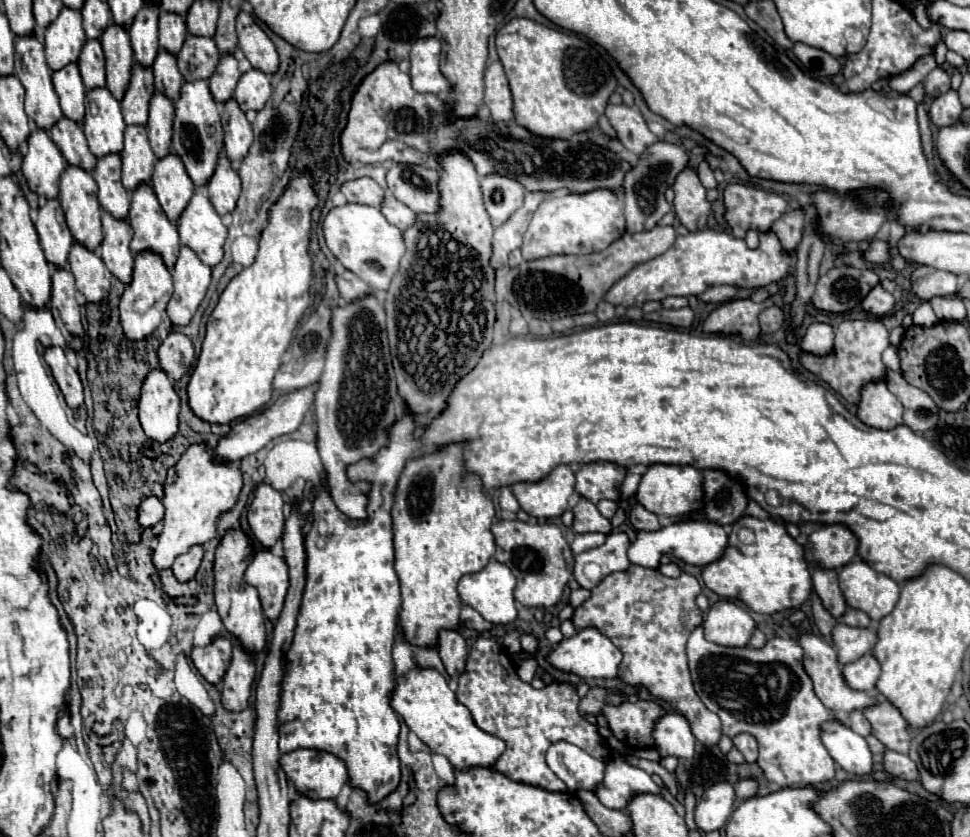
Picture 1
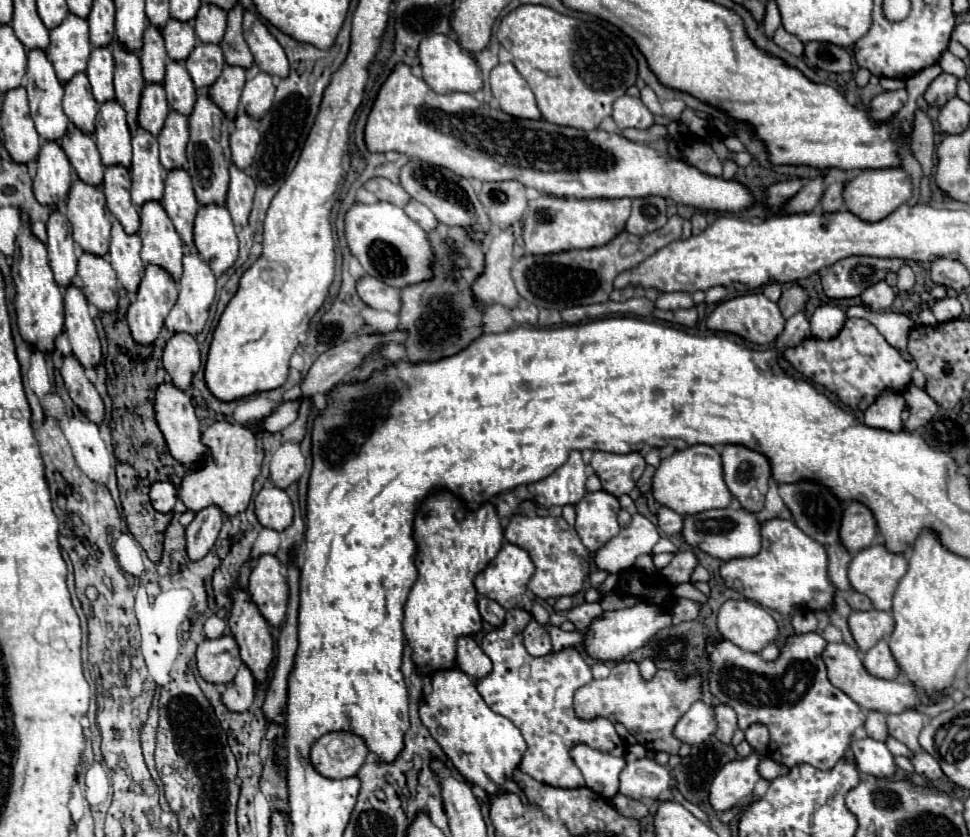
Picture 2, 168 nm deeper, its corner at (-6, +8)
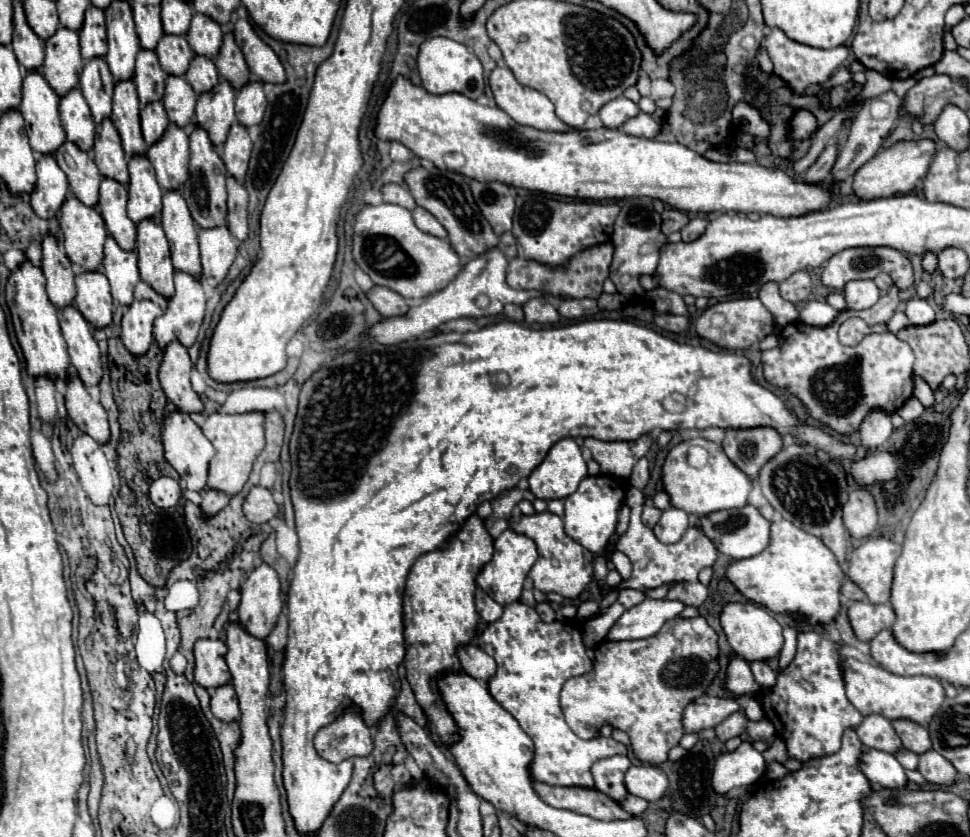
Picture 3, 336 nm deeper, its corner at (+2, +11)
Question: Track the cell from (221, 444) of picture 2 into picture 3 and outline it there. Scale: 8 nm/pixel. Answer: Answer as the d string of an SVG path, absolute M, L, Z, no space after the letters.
M248 412L248 414L210 414L202 426L204 434L210 434L212 446L216 448L216 456L210 462L208 472L208 488L220 488L228 496L234 496L246 484L252 462L264 448L264 412Z

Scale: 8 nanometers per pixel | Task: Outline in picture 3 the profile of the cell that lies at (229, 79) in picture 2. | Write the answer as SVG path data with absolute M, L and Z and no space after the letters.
M222 80L208 96L198 96L196 104L196 124L208 132L208 138L218 148L224 144L234 116L234 88L230 82Z

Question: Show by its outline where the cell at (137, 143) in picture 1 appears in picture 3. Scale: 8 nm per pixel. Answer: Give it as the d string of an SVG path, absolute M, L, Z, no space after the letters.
M132 156L128 162L128 216L134 224L156 218L162 212L162 188L156 184L154 168L146 156Z

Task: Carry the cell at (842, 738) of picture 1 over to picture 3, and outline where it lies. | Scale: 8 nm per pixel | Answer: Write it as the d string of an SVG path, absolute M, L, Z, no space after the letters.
M864 750L860 758L860 770L868 776L874 786L882 788L904 788L908 784L906 770L896 760L894 754L880 750Z

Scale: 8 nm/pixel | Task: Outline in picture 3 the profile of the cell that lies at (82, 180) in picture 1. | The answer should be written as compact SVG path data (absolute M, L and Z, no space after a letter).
M70 196L62 206L60 228L70 262L86 272L98 270L104 258L104 240L108 236L100 212L84 206L76 196Z

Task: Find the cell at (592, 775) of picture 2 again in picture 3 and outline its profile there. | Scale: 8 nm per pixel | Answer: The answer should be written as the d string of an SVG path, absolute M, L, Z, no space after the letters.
M610 756L610 758L598 760L592 766L596 790L604 792L606 796L610 796L616 802L622 802L628 796L628 790L624 784L624 774L628 772L630 766L632 766L632 762L628 760L628 756Z

